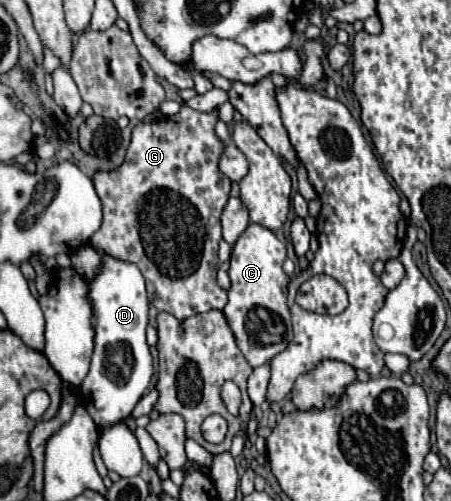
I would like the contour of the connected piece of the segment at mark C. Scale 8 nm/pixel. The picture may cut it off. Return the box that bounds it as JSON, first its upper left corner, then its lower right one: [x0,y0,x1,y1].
[223,224,291,366]

